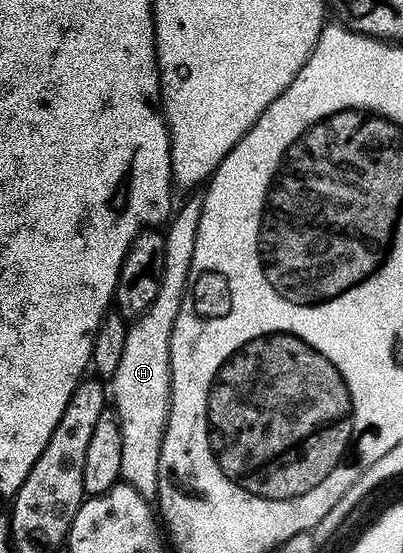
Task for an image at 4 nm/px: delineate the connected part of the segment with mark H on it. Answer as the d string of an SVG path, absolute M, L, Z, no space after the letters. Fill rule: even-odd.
M192 196L196 197L190 198L181 209L179 206L167 222L158 295L154 295L154 303L150 303L147 311L129 324L122 359L118 359L118 367L110 378L110 405L122 431L120 476L123 484L134 487L138 495L149 499L156 497L158 459L162 451L164 428L168 422L168 404L172 402L170 335L174 331L174 319L178 319L178 311L182 307L204 206L203 196Z

